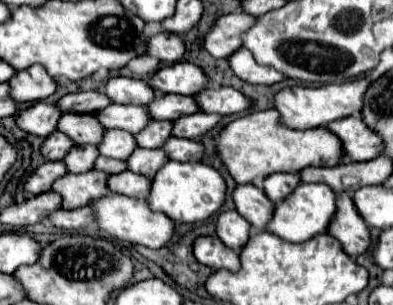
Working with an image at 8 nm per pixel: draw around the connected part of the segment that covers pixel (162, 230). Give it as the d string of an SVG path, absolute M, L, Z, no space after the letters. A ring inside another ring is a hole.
M122 195L102 197L94 203L94 213L96 213L96 223L102 231L106 231L108 235L112 235L120 241L130 241L134 245L160 249L174 235L174 221L170 217L166 217L164 213L152 211L148 201L142 201L136 197L122 197Z

